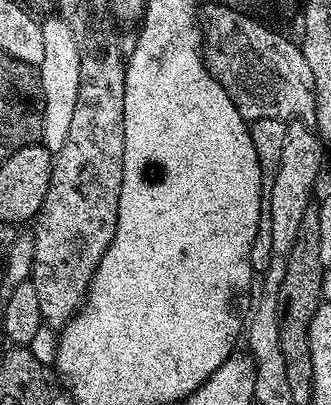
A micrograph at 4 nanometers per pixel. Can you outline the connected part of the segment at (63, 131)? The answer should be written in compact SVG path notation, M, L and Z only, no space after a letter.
M52 16L48 21L45 19L41 23L40 29L43 47L42 62L38 65L40 92L43 96L40 140L49 152L55 154L62 150L70 134L70 121L74 119L74 105L78 102L78 82L80 81L78 42L76 32L67 19L64 21Z

